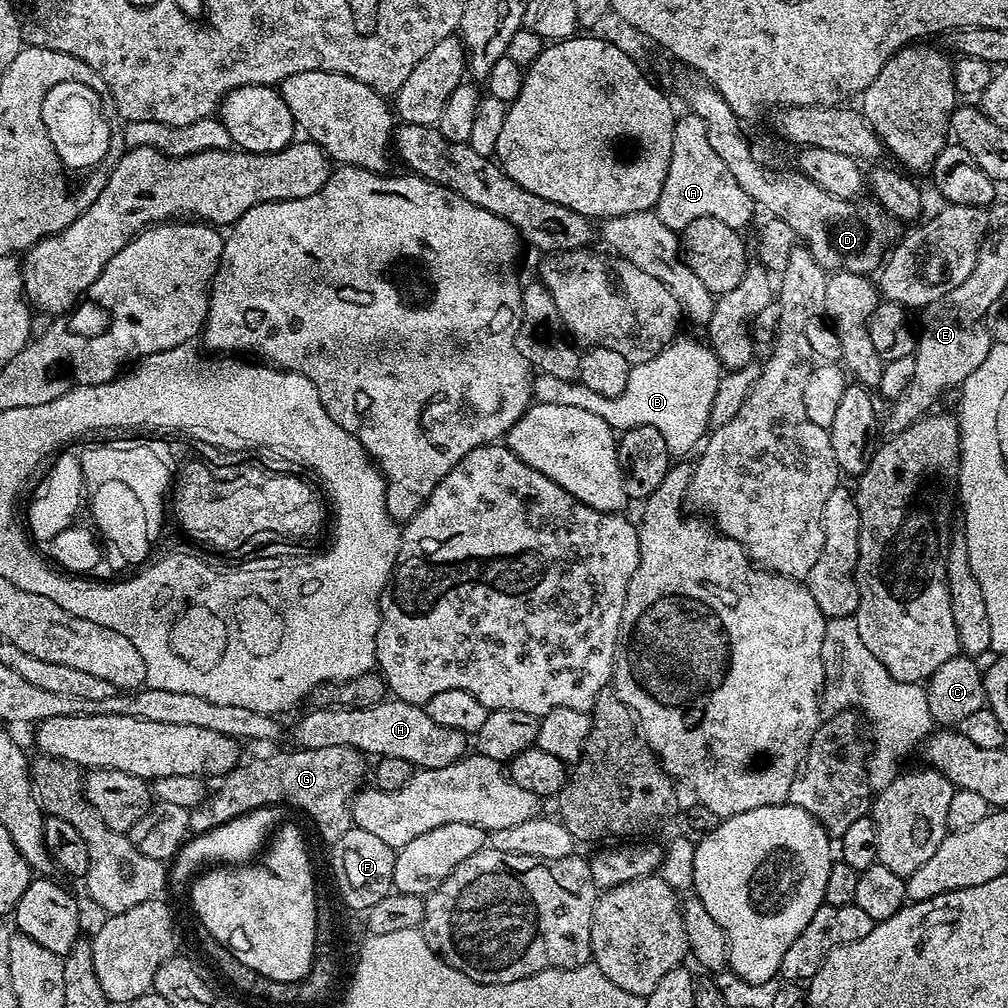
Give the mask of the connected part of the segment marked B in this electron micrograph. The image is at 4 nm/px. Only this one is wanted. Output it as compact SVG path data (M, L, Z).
M680 334L658 355L650 358L650 362L632 365L630 382L626 382L626 390L622 390L618 398L602 398L602 394L586 390L586 386L579 382L554 378L554 374L541 371L533 375L532 398L535 403L553 404L555 407L578 406L588 414L598 414L598 418L613 430L654 426L654 430L666 438L668 451L673 457L680 458L683 452L690 451L692 447L695 449L709 431L710 408L721 375L720 360L705 341Z

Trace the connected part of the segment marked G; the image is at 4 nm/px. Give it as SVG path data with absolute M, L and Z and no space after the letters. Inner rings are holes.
M326 746L325 748L301 748L296 752L276 752L261 760L241 762L219 781L216 789L188 814L188 831L195 834L214 830L230 818L238 818L250 810L258 810L267 804L280 806L293 804L301 808L316 823L320 836L328 846L335 844L346 830L353 828L352 797L360 791L366 780L365 757L350 746Z

